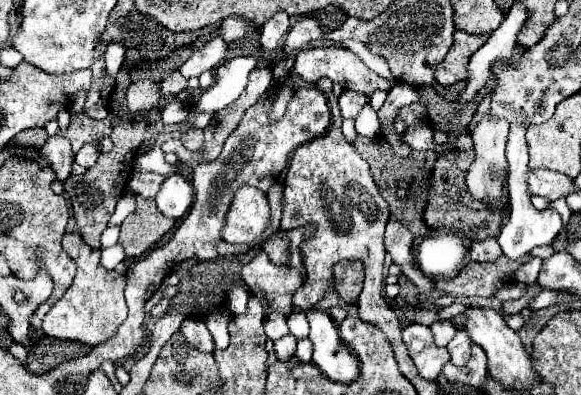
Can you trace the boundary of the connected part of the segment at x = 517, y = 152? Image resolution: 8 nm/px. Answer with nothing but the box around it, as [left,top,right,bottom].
[497,125,562,261]

